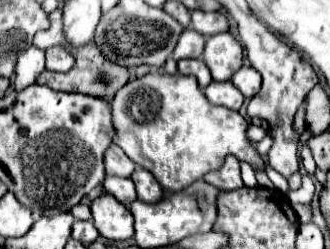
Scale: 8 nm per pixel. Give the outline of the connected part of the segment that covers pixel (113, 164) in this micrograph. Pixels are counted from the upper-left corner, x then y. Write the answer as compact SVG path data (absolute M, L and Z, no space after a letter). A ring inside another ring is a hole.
M115 143L105 151L105 169L107 169L107 175L131 177L131 173L135 171L135 167L137 165Z

